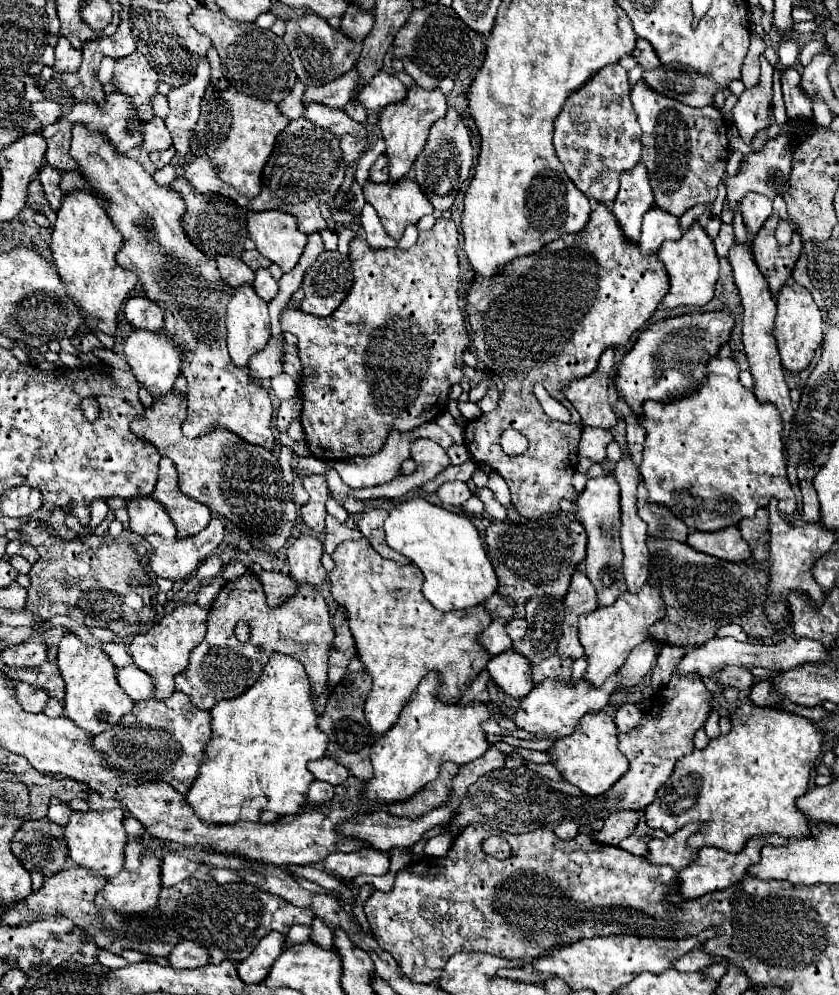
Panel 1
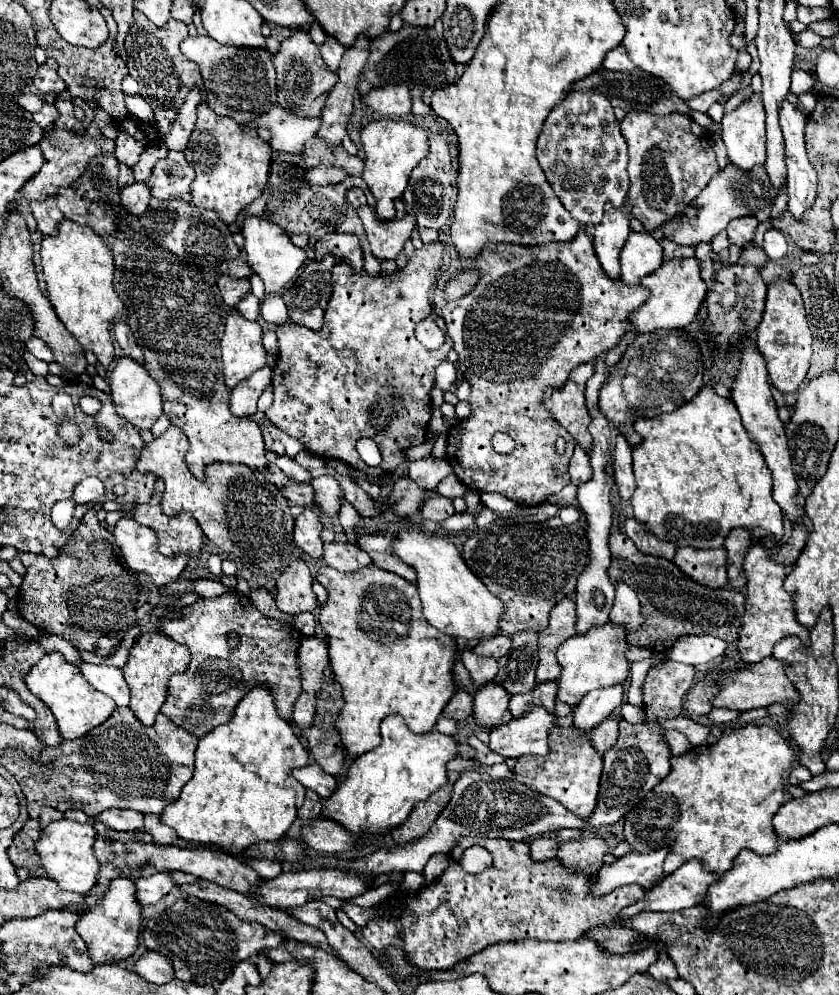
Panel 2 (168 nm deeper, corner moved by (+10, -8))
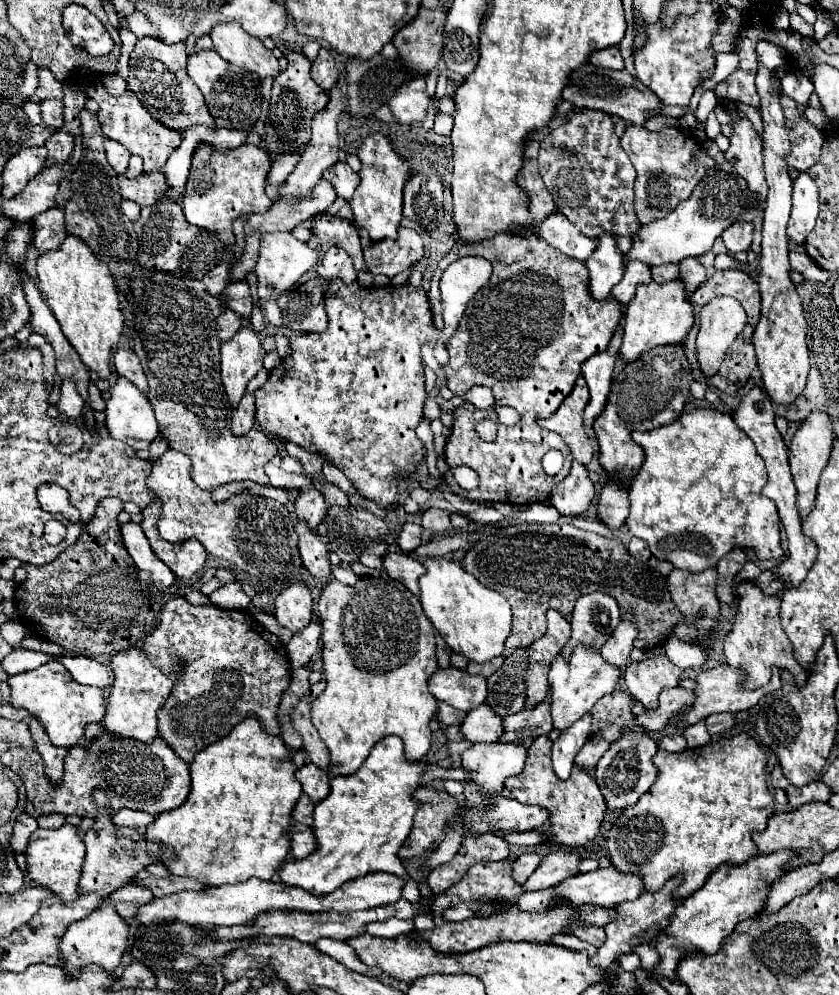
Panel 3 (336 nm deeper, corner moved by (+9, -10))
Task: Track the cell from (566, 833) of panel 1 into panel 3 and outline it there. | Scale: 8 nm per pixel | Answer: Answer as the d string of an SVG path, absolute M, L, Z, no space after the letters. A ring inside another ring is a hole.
M522 854L522 856L518 856L514 862L512 862L512 878L514 878L514 882L518 882L518 884L522 884L534 870L536 870L536 866L540 864L540 860L542 860L542 856L540 854Z

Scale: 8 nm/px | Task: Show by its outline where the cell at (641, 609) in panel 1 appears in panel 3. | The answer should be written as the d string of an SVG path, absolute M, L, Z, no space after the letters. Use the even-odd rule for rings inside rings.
M578 646L570 658L570 664L564 662L564 658L556 656L550 664L548 672L548 688L550 688L550 712L554 720L556 730L566 730L576 720L580 720L584 714L588 714L596 700L600 700L604 694L610 694L620 680L620 670L616 666L608 666L600 654L592 654L586 646Z

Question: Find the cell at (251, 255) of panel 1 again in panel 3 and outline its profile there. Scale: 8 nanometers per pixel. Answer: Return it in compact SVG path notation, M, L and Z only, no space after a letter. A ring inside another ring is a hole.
M220 264L220 266L216 266L212 272L208 272L208 274L202 278L208 294L218 296L220 290L224 290L224 286L228 286L228 266L230 266L230 264Z

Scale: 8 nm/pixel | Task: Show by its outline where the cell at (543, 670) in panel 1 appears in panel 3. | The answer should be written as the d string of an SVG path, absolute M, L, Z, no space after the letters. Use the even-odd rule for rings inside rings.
M542 702L536 708L526 708L520 714L512 714L504 718L502 722L504 734L500 742L518 742L518 732L526 734L528 738L536 738L542 734L548 734L552 730L552 716L550 716L550 706Z

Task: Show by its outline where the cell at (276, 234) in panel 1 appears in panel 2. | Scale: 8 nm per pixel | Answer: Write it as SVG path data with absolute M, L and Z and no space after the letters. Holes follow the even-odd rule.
M247 216L243 222L243 228L241 228L241 234L245 238L247 262L251 264L255 274L259 274L261 280L265 282L267 294L279 292L295 276L295 272L303 266L303 262L307 258L305 250L293 246L287 232L283 228L279 228L277 224L273 224L271 220L263 220L259 216Z

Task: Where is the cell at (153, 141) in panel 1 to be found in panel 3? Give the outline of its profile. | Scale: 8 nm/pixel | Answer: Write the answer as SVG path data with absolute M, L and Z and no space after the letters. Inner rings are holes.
M108 138L104 142L104 148L106 148L106 160L112 166L112 170L116 174L124 174L124 170L128 166L128 160L130 160L130 150L126 146L120 146L118 142L108 140Z

